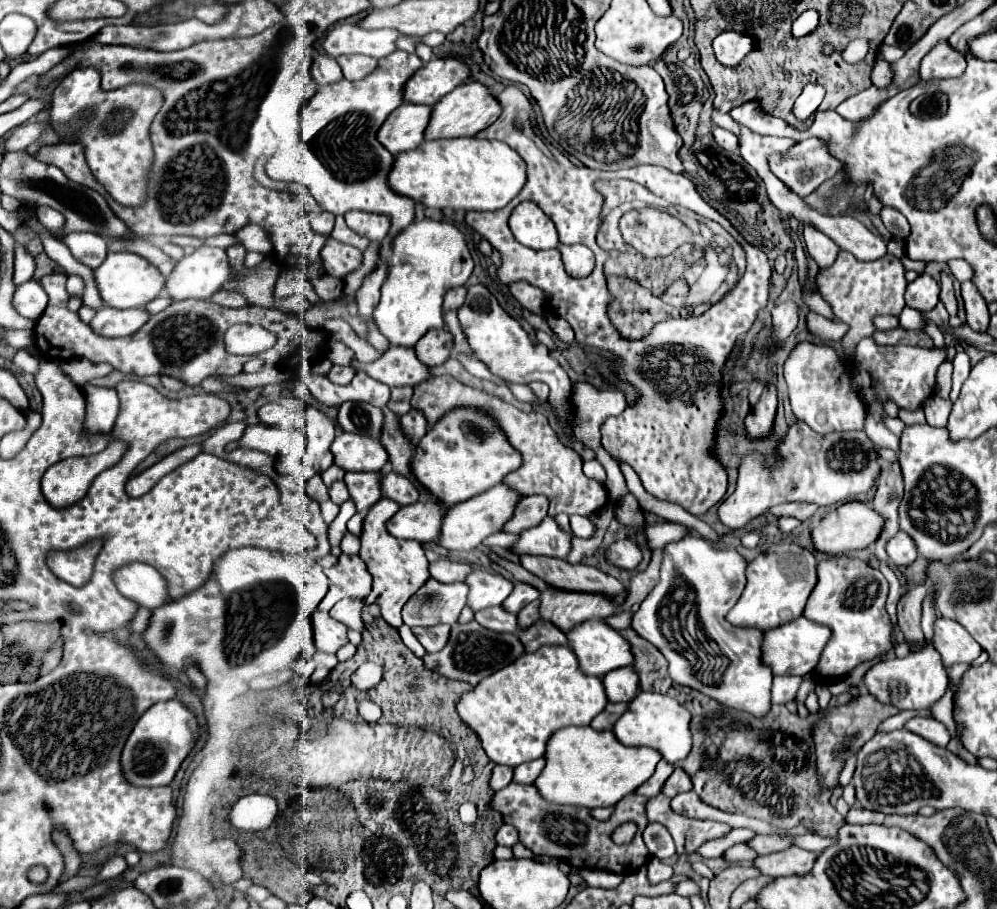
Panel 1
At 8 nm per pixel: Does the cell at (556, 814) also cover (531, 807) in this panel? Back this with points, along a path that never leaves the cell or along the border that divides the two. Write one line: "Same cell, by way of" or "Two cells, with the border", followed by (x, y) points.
Same cell, by way of (545, 810)

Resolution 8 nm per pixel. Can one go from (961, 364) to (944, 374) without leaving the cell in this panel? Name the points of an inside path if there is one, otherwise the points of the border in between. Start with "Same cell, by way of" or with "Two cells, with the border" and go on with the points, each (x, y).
Two cells, with the border (949, 400), (949, 395), (952, 388), (952, 372), (954, 370), (952, 362)

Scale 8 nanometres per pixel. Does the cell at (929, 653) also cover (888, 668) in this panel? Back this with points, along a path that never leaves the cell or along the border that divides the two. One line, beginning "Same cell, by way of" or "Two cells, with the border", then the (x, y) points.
Same cell, by way of (908, 665)

